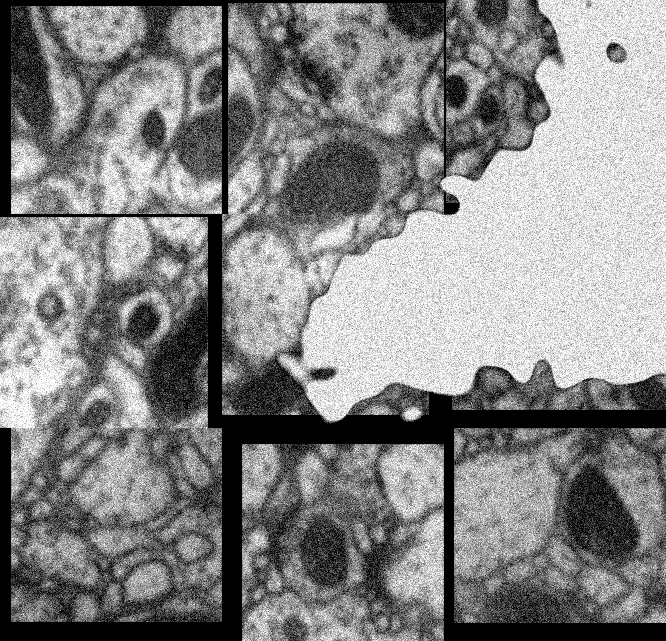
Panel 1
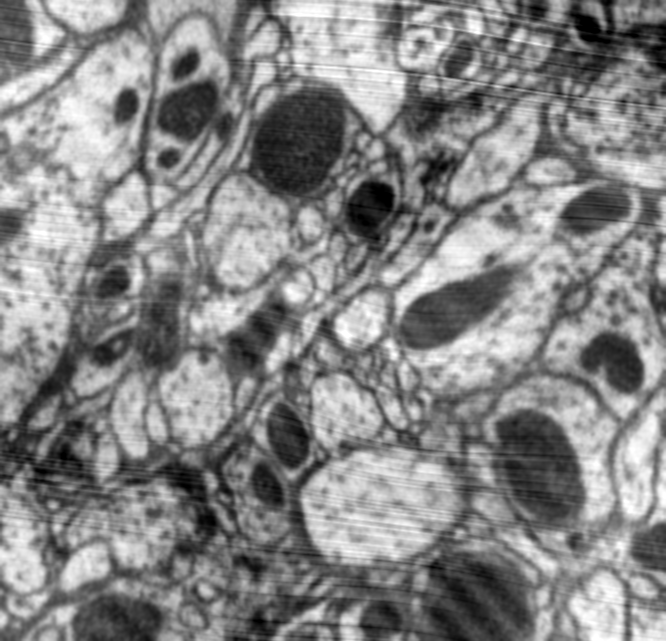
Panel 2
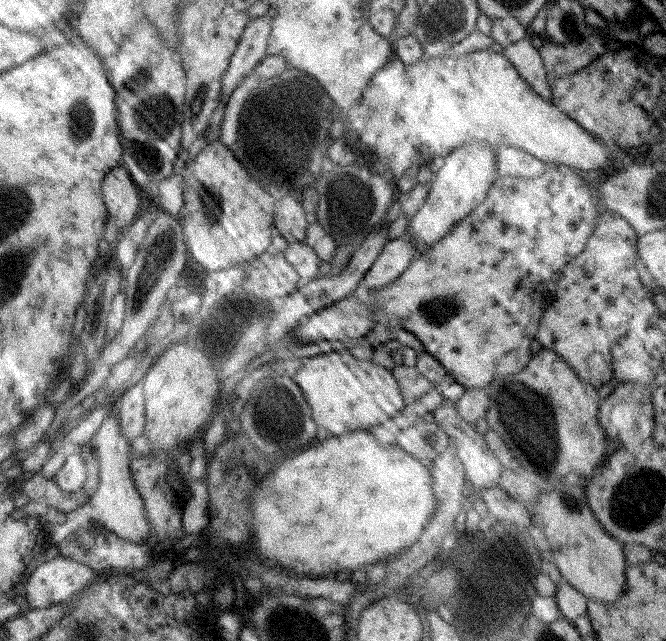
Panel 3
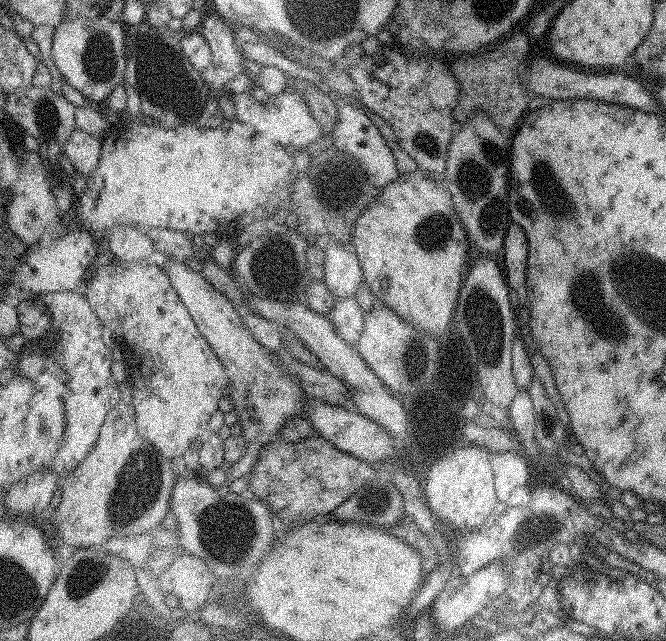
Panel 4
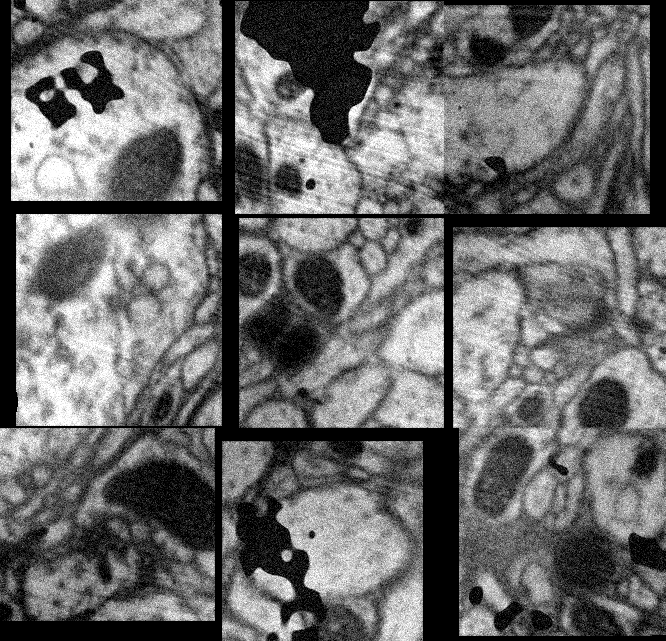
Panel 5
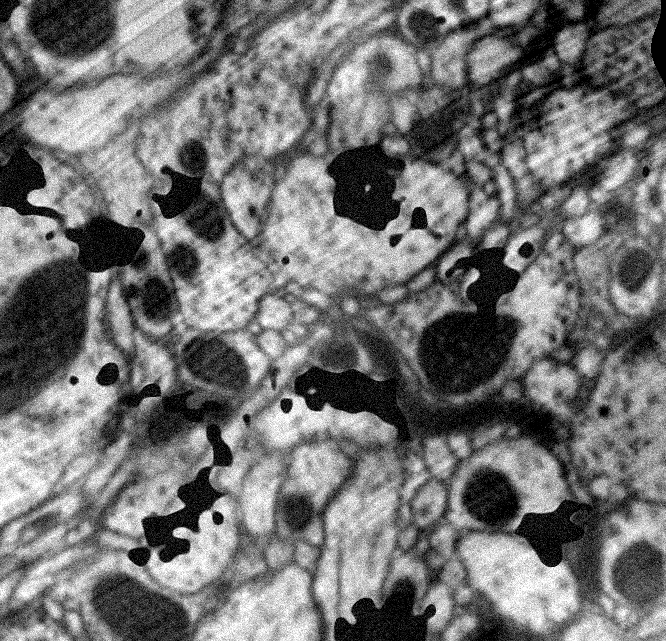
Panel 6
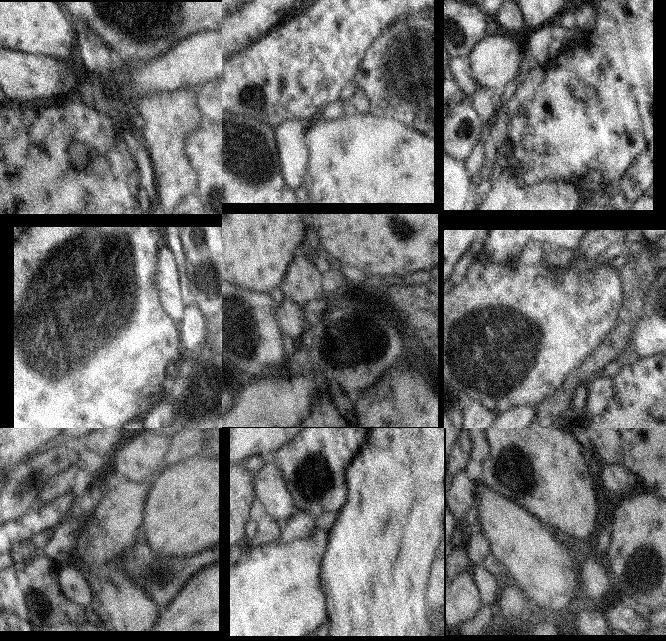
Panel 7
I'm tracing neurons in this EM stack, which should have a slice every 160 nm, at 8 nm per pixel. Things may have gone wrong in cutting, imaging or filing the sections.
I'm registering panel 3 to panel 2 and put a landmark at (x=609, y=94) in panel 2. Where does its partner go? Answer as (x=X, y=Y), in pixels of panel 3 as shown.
(x=585, y=66)

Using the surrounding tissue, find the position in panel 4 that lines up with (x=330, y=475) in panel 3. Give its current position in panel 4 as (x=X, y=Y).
(x=315, y=547)

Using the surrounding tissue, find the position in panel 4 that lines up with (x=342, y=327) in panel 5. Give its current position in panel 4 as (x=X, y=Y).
(x=402, y=401)

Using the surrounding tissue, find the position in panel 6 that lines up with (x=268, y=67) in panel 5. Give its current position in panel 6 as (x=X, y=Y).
(x=171, y=148)

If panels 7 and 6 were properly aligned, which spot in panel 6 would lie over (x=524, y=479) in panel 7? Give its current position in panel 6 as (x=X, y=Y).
(x=501, y=497)

